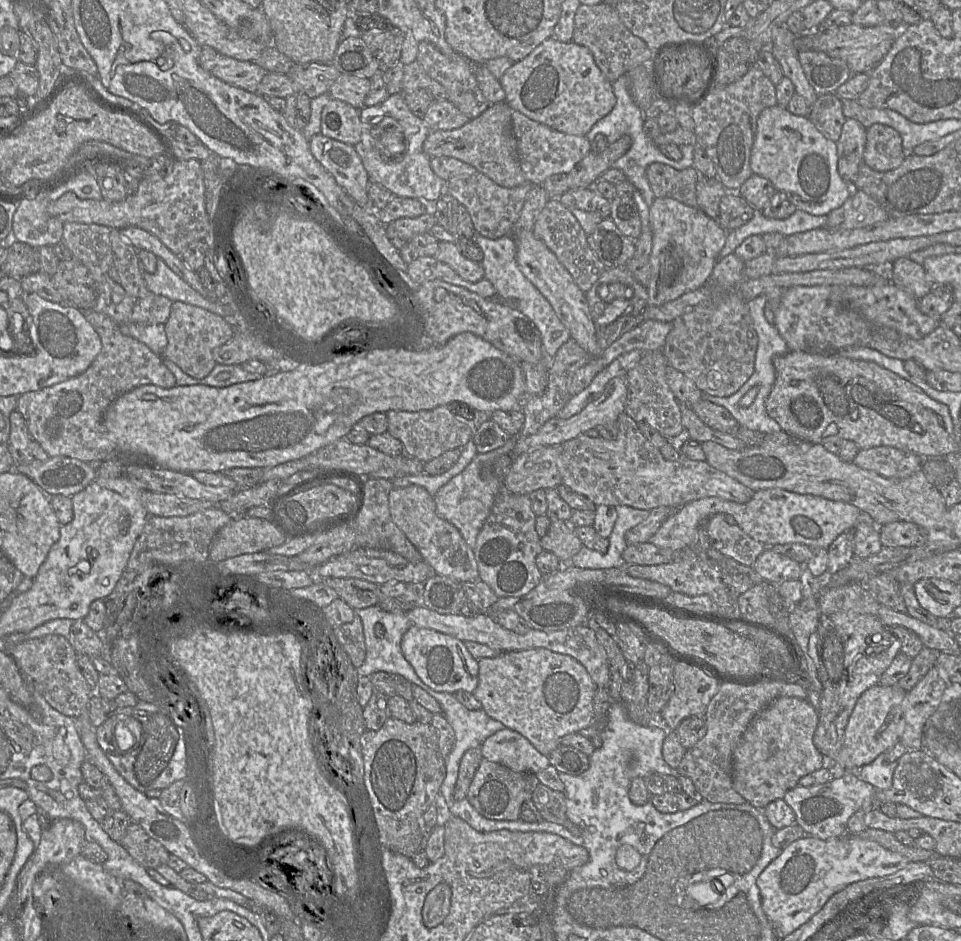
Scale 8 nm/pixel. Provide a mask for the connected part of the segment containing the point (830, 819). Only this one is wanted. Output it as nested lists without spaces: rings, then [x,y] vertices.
[[[847,771],[841,778],[835,778],[821,785],[802,787],[797,785],[786,792],[783,800],[792,808],[797,824],[806,835],[821,840],[837,838],[847,833],[850,817],[861,809],[874,808],[874,795],[877,789],[860,780],[855,771]]]

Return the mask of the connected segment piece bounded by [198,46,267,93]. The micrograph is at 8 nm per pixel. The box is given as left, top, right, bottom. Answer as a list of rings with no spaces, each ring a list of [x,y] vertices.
[[[202,46],[198,63],[205,71],[223,82],[251,93],[257,92],[259,83],[267,73],[253,61],[234,59],[209,46]]]

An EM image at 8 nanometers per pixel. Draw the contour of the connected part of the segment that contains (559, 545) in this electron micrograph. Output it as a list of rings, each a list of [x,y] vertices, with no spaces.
[[[550,519],[549,529],[540,538],[540,544],[542,550],[552,552],[562,564],[569,564],[583,546],[572,526],[559,519]]]

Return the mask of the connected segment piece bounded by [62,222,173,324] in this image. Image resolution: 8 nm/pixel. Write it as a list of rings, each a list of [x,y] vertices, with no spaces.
[[[66,222],[62,242],[71,251],[73,258],[88,268],[95,280],[95,311],[109,316],[118,324],[165,324],[173,301],[148,290],[141,273],[138,250],[125,240],[119,229],[98,224]]]

